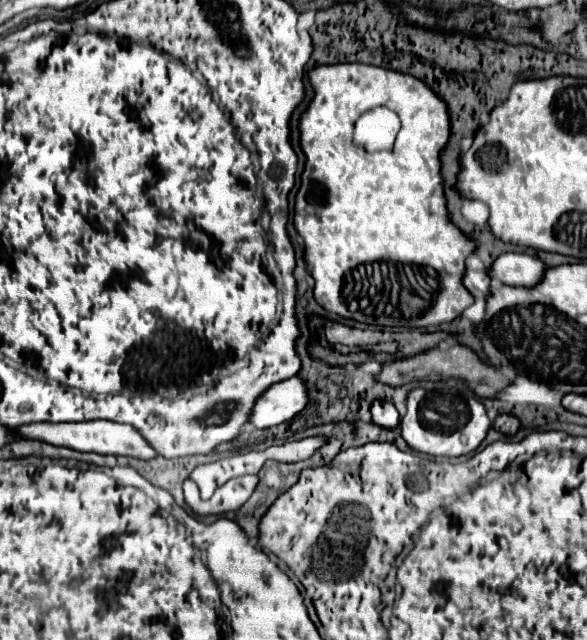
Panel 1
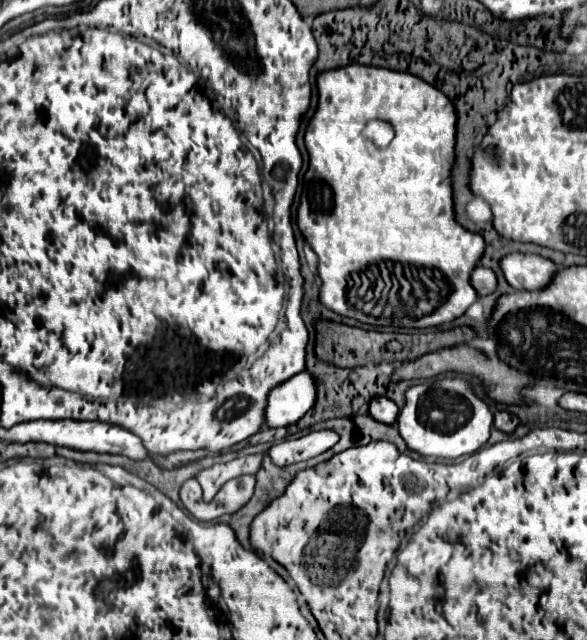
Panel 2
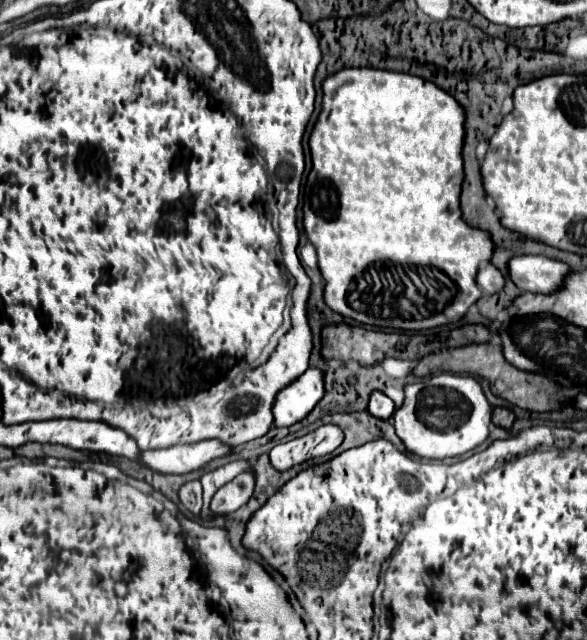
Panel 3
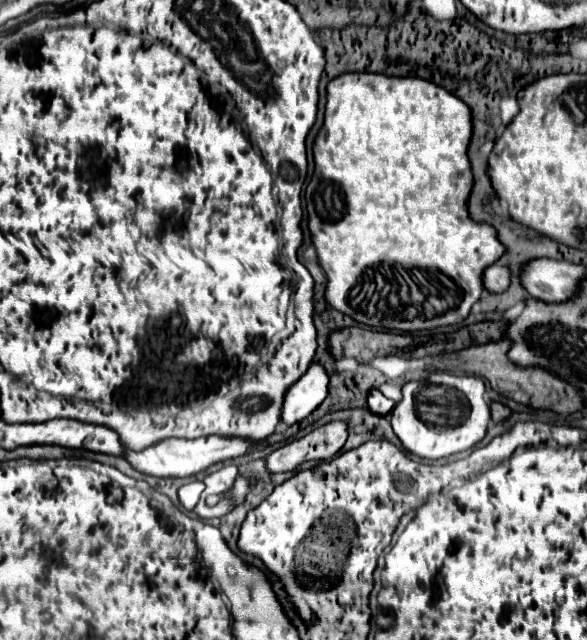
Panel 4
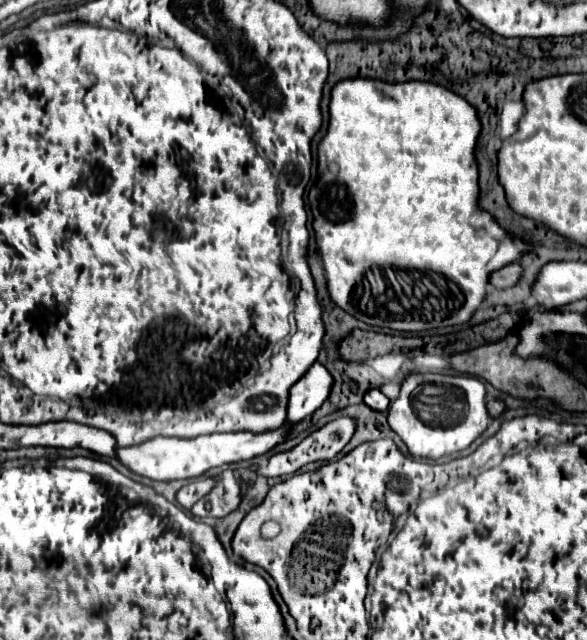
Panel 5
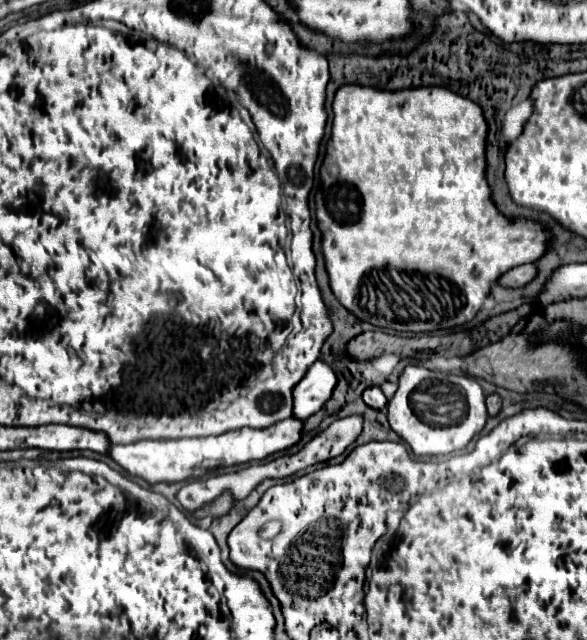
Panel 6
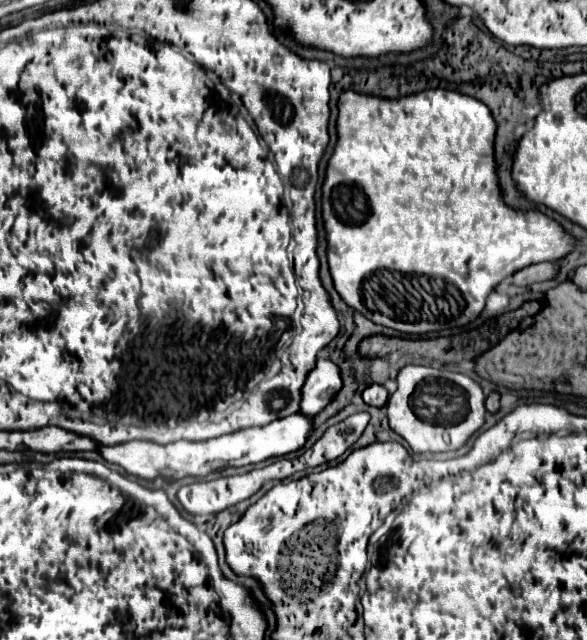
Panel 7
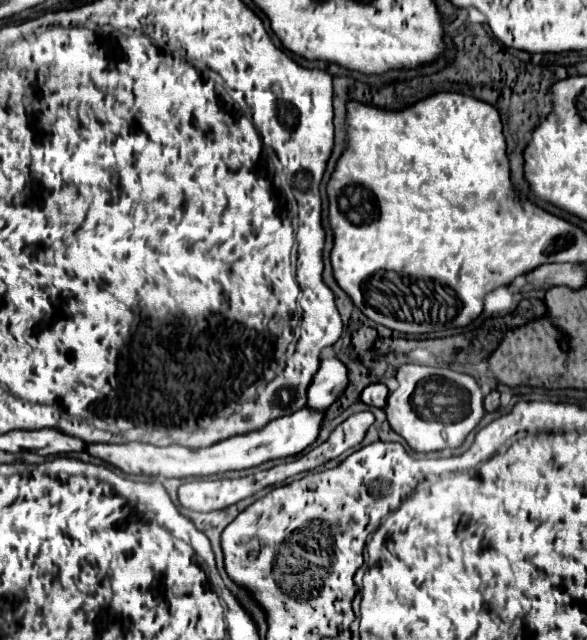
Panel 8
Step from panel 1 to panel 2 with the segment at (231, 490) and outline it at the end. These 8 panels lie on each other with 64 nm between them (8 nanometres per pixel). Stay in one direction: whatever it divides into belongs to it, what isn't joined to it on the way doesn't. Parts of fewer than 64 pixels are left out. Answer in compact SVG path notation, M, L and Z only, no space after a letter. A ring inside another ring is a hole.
M186 480L184 486L180 488L180 500L182 504L188 508L188 512L196 518L196 520L202 520L202 522L208 522L208 520L216 520L220 516L224 516L222 512L210 512L206 510L208 504L204 504L202 500L202 492L200 492L200 484L198 480Z

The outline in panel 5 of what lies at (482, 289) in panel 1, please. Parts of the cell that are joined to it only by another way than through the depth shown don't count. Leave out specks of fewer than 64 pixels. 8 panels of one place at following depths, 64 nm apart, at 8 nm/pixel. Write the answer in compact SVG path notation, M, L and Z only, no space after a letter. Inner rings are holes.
M510 264L510 266L504 266L502 270L494 272L490 278L490 284L496 288L510 288L510 286L516 286L516 282L520 278L522 278L522 266Z

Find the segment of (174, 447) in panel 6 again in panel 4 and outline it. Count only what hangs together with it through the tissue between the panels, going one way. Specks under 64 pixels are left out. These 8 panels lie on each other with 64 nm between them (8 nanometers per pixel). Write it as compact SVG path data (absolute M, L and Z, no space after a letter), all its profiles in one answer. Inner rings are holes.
M206 436L196 440L182 440L182 438L166 438L158 444L152 444L152 448L144 450L124 450L124 458L130 462L130 466L146 476L156 478L188 478L196 476L210 466L218 462L226 462L238 456L244 456L254 446L254 440L248 438L228 438L228 436Z

